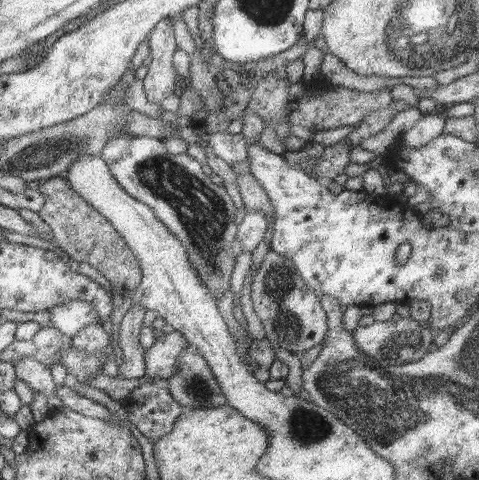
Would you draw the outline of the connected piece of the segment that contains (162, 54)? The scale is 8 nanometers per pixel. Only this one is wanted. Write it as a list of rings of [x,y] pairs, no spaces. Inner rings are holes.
[[[170,17],[159,21],[148,39],[152,62],[142,78],[142,85],[148,102],[160,104],[162,100],[178,94],[182,87],[172,64],[172,55],[178,47]]]

